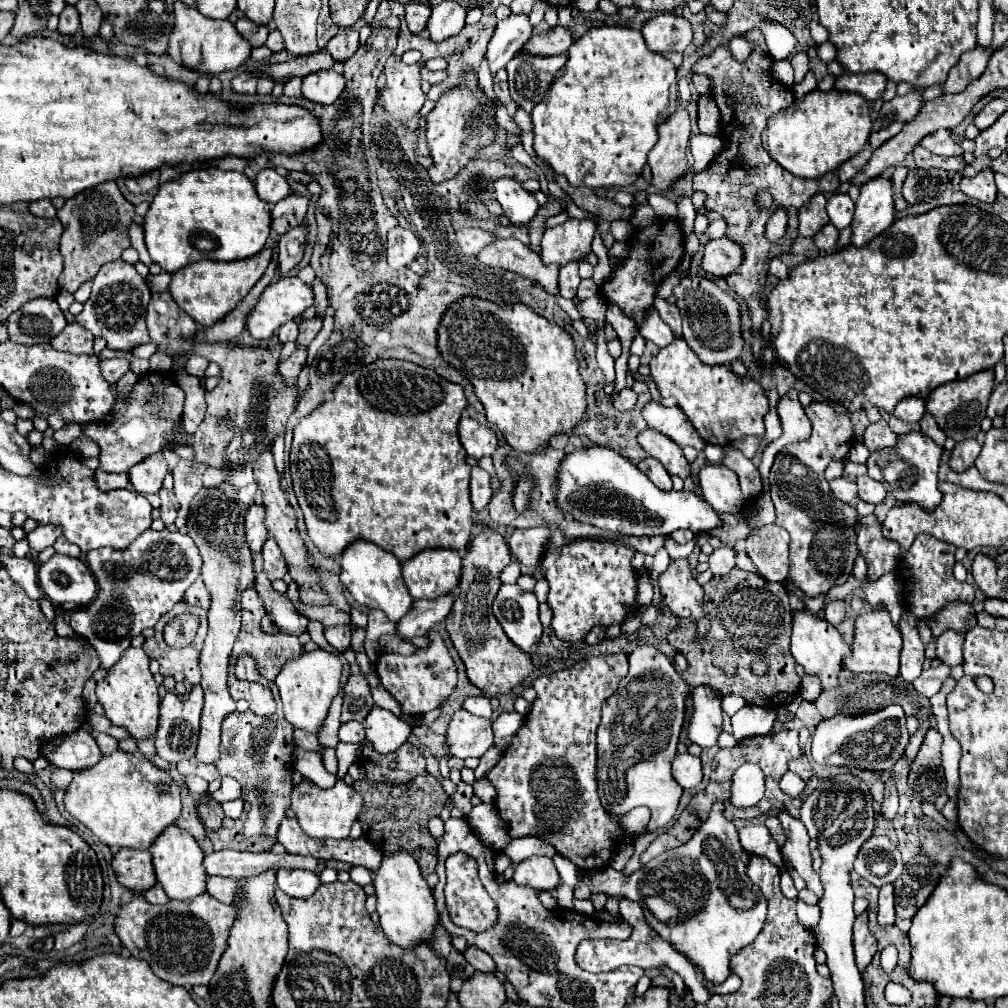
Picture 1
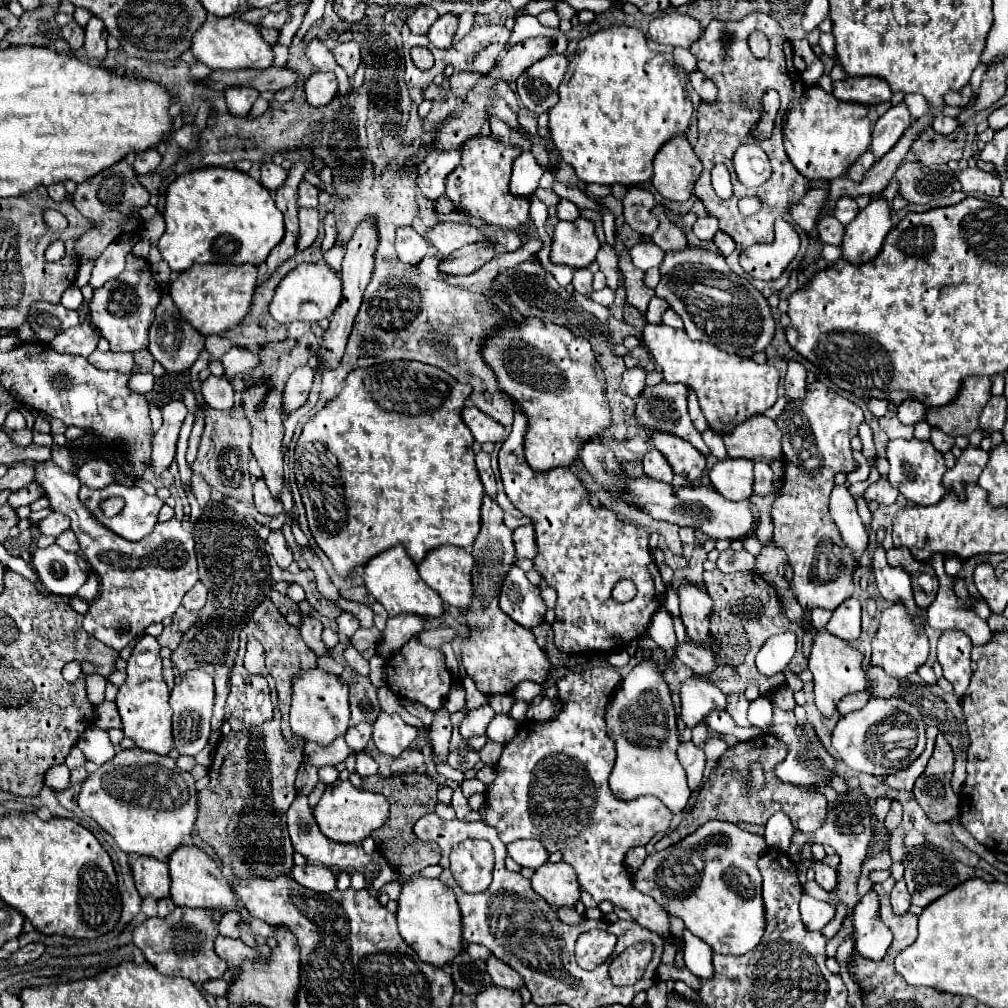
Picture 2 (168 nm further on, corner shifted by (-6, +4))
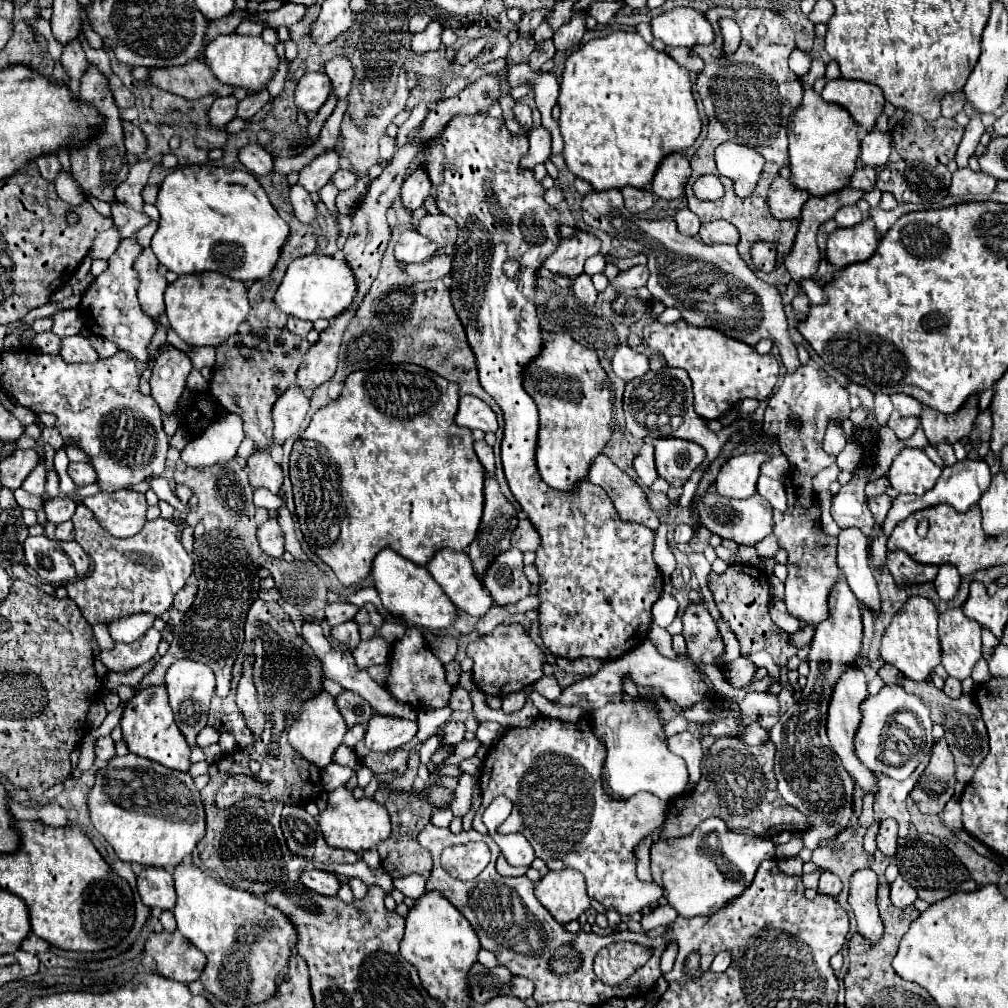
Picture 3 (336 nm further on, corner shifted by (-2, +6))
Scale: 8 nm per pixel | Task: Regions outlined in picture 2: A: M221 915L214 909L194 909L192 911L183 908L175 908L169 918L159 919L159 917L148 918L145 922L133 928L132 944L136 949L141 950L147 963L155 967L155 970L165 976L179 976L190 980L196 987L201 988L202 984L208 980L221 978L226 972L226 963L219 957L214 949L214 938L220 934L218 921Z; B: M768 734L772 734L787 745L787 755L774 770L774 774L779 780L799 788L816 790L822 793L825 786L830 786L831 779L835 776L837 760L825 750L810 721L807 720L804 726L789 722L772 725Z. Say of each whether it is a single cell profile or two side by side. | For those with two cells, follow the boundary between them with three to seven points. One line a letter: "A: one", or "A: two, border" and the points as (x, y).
A: one
B: one

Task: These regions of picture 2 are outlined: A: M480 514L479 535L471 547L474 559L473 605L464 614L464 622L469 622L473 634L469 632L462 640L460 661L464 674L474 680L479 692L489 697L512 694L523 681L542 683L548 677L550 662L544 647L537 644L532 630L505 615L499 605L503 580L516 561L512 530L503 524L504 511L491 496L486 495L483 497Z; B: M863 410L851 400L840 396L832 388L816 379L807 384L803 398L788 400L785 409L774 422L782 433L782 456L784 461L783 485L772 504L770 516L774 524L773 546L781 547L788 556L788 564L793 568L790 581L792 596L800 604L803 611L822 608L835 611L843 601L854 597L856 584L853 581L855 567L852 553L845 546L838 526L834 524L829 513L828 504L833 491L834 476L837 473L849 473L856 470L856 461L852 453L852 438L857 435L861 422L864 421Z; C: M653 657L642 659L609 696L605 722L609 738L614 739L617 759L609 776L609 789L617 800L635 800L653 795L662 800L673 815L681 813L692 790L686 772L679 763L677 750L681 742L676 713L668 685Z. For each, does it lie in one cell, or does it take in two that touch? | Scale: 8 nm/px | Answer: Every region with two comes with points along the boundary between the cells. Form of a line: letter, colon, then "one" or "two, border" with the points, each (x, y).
A: one
B: one
C: one

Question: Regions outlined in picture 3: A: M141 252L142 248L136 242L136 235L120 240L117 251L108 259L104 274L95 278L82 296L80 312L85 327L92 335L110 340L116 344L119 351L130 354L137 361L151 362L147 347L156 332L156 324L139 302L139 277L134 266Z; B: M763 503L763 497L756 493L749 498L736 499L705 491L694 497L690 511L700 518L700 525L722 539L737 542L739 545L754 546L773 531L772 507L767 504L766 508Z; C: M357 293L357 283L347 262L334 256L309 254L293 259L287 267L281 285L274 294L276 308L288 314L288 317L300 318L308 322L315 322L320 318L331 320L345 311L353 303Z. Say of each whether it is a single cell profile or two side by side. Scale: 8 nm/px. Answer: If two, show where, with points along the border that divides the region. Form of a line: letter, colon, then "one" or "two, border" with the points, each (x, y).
A: one
B: one
C: one

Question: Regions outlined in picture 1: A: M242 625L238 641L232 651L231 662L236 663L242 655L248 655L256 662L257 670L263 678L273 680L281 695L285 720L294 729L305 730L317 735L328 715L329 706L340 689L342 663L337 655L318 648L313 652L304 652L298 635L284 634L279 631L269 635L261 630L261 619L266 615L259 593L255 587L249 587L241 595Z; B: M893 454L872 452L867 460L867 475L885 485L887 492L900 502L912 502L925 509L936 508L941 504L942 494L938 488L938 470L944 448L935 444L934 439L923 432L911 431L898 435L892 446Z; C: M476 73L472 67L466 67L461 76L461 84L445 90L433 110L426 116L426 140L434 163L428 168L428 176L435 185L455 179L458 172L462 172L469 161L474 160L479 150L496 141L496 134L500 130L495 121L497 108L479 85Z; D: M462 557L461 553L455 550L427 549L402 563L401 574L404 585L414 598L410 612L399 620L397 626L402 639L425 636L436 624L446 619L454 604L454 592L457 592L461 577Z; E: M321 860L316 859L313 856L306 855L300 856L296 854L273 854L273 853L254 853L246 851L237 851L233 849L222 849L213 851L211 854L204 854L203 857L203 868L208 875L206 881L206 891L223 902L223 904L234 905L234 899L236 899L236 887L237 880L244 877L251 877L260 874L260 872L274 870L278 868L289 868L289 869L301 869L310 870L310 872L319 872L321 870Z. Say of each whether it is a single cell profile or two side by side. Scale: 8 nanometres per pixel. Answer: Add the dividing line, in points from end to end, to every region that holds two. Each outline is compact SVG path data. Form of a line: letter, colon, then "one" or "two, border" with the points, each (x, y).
A: two, border (304, 652), (294, 658), (290, 658), (280, 668), (274, 677), (274, 681)
B: one
C: one
D: two, border (453, 592), (433, 598), (414, 600)
E: two, border (208, 875), (222, 875), (236, 880)

